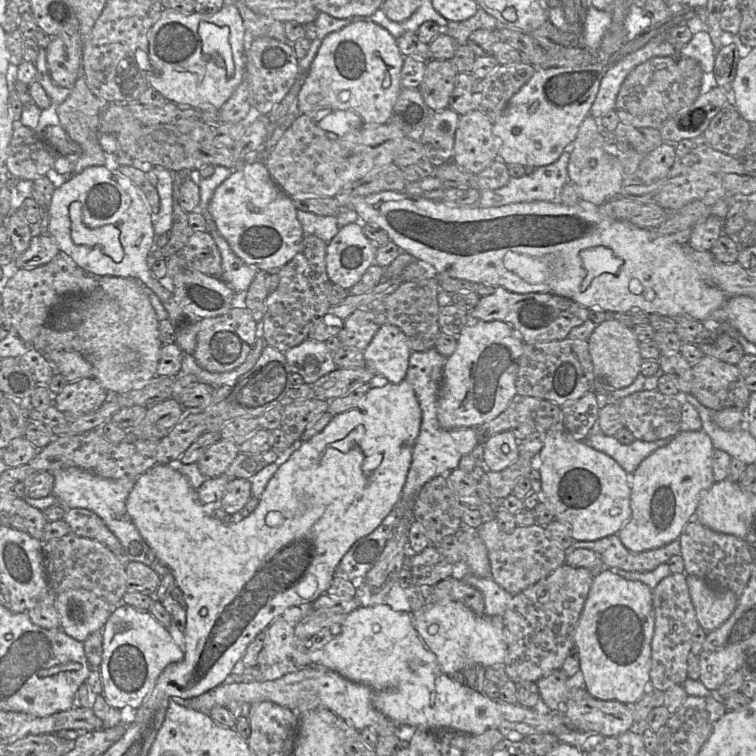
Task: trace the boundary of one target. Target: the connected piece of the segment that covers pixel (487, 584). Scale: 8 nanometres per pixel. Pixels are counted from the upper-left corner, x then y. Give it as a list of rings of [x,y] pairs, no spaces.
[[[472,573],[465,575],[461,581],[481,591],[484,597],[484,614],[501,616],[504,614],[513,595],[500,587],[491,577],[480,578]]]

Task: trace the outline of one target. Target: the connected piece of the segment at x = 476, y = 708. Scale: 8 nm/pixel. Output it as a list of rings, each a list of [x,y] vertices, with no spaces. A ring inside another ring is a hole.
[[[311,603],[300,604],[287,608],[264,630],[264,646],[258,655],[258,667],[271,666],[279,662],[292,661],[298,668],[308,666],[325,667],[337,672],[344,678],[369,686],[373,691],[372,704],[376,710],[388,717],[396,725],[410,725],[417,729],[454,730],[469,735],[478,735],[488,729],[514,730],[522,735],[533,733],[553,733],[558,735],[573,729],[566,724],[566,719],[559,711],[550,710],[539,713],[533,707],[508,704],[492,699],[474,688],[457,683],[444,673],[436,655],[421,642],[421,637],[414,627],[414,619],[410,612],[394,611],[387,604],[358,606],[346,615],[338,635],[322,648],[308,653],[298,651],[294,641],[296,624],[313,612]]]

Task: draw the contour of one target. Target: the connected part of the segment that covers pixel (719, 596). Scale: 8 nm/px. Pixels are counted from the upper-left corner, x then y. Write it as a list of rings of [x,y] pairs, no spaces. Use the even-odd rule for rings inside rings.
[[[686,575],[686,581],[697,620],[705,631],[720,627],[736,609],[739,597],[731,590],[714,588],[694,575]]]

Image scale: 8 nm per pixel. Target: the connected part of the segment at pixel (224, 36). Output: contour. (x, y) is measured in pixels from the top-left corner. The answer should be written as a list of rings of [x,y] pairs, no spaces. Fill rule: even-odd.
[[[206,21],[199,24],[198,34],[202,41],[203,53],[221,55],[225,63],[227,76],[232,76],[234,73],[234,62],[229,41],[230,29],[228,27],[219,27]]]

